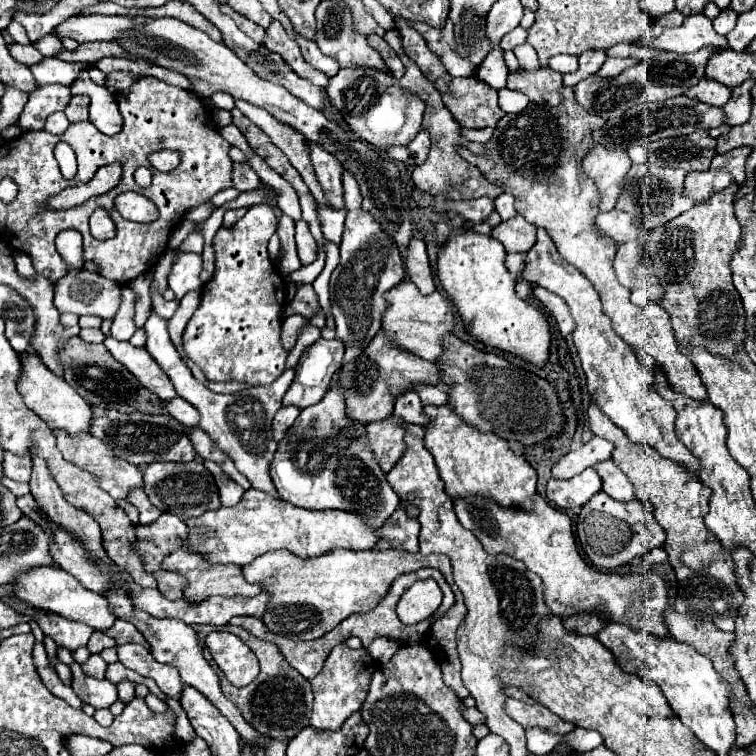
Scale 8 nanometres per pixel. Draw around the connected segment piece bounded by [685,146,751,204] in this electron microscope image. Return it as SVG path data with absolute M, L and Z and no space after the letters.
M741 146L741 148L733 148L731 152L717 154L711 162L709 172L689 172L685 180L685 194L699 204L707 200L713 192L727 188L731 180L743 184L745 162L749 154L751 154L749 146Z

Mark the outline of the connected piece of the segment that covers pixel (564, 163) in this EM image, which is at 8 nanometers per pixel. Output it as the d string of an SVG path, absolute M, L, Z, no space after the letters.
M563 86L561 90L561 104L557 108L551 106L539 106L535 102L529 102L529 106L521 112L521 114L507 114L499 120L493 138L485 144L485 152L483 154L473 154L469 152L465 146L459 146L459 154L473 166L477 166L481 170L481 174L491 182L497 184L499 188L505 188L505 192L509 192L511 196L515 196L515 210L517 214L523 214L523 218L535 226L543 226L547 230L547 234L553 238L559 254L571 262L575 268L579 268L595 286L601 304L603 304L603 312L611 318L613 322L613 330L631 346L643 350L643 354L649 354L655 358L655 362L659 362L663 366L663 372L669 380L669 384L677 390L683 392L695 400L707 400L707 388L701 382L695 364L677 350L675 344L675 336L673 336L673 328L671 328L671 320L669 314L657 306L657 304L647 304L643 308L635 306L629 300L629 290L625 286L621 286L617 282L615 270L613 270L613 260L615 260L615 242L609 238L603 238L597 228L595 228L595 216L599 214L599 192L593 184L593 180L583 174L581 170L581 160L585 158L585 154L591 148L591 132L599 130L603 126L603 118L595 114L583 110L579 106L579 102L575 100L575 92L571 86Z

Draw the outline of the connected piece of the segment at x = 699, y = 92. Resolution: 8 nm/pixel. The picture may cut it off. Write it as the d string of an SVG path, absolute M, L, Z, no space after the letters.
M703 78L703 80L699 80L699 84L695 84L695 86L687 92L687 96L695 98L695 100L699 100L699 102L705 102L705 104L719 106L719 108L721 108L721 106L725 106L725 102L729 100L731 90L729 90L727 86L723 86L723 84L717 84L715 80Z

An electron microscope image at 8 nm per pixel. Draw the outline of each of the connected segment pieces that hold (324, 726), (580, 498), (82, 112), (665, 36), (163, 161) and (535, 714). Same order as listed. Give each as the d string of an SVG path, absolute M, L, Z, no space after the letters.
M337 644L329 658L325 660L323 670L311 680L315 702L313 702L313 714L311 714L311 726L319 730L335 730L341 728L343 722L361 708L363 700L367 698L367 688L371 682L373 672L377 670L375 660L365 648L349 648L347 644Z
M587 468L569 480L551 478L547 484L547 500L561 510L571 510L581 508L599 490L601 490L599 474L593 468Z
M77 94L71 98L71 104L65 108L65 114L71 124L87 120L89 118L89 96Z
M689 16L679 28L667 28L651 46L665 52L687 54L703 46L727 48L727 38L713 30L713 24L707 16Z
M163 150L163 152L155 152L149 156L149 162L151 166L155 166L155 170L161 170L161 172L169 172L173 168L179 166L179 152L171 152L171 150Z
M507 700L505 702L505 712L519 722L521 726L541 726L545 730L551 730L555 734L567 734L575 728L575 724L565 722L563 718L555 716L549 708L543 704L525 704L521 700Z

